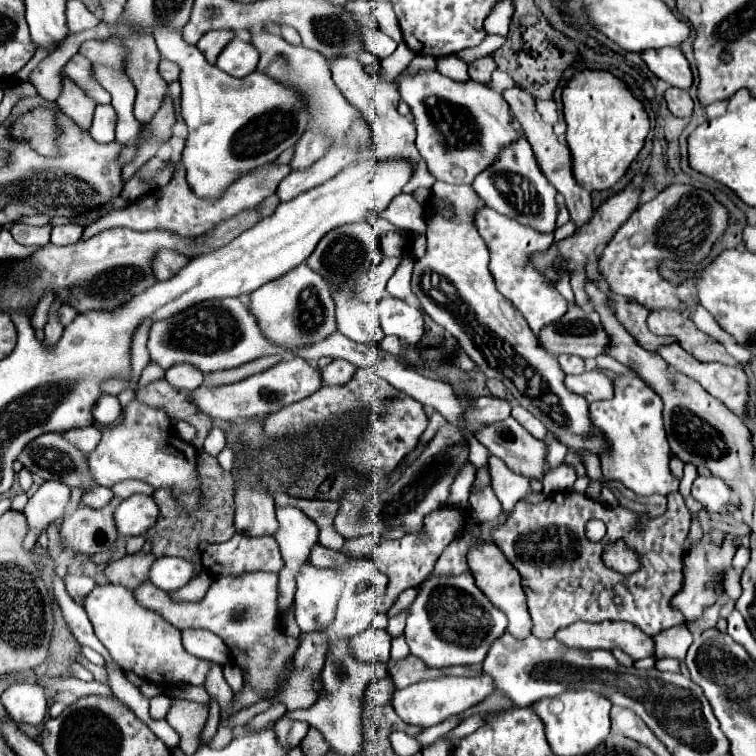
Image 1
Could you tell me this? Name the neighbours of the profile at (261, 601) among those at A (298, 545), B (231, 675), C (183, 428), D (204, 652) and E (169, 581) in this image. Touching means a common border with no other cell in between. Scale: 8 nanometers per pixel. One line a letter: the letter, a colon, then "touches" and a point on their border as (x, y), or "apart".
A: touches (278, 595)
B: touches (240, 670)
C: apart
D: touches (213, 633)
E: touches (159, 587)

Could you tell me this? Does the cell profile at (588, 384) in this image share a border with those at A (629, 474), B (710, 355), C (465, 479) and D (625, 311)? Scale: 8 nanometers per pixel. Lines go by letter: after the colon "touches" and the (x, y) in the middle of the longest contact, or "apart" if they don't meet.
A: touches (606, 399)
B: apart
C: apart
D: apart

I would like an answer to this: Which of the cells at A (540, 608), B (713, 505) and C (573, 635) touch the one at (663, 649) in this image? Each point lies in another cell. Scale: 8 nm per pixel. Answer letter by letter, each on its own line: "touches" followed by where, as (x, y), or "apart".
A: touches (667, 628)
B: apart
C: touches (653, 646)

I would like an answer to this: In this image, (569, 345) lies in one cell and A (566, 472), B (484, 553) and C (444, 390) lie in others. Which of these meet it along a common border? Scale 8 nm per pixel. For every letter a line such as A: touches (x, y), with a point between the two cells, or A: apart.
A: apart
B: apart
C: apart

